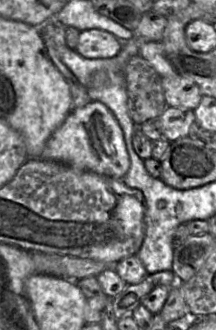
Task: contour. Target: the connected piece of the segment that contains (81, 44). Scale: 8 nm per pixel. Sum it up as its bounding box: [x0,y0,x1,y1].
[76,29,123,59]

